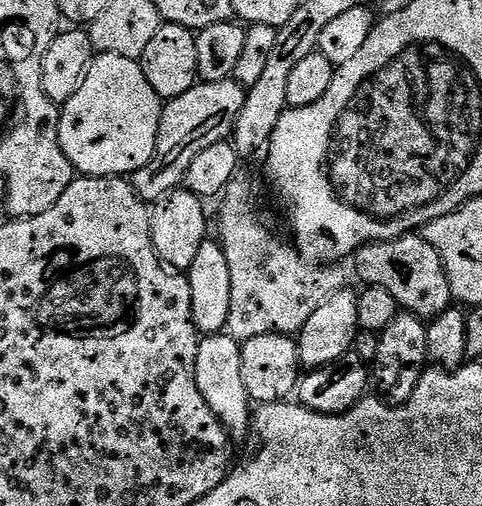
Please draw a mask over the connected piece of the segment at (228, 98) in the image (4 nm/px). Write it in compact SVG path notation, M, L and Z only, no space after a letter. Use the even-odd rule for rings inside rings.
M232 78L208 84L197 82L185 90L185 94L166 101L153 158L140 172L134 173L135 193L145 202L153 202L161 198L161 194L180 187L186 181L189 162L193 162L205 146L227 140L234 133L237 114L241 114L246 97L243 85Z

